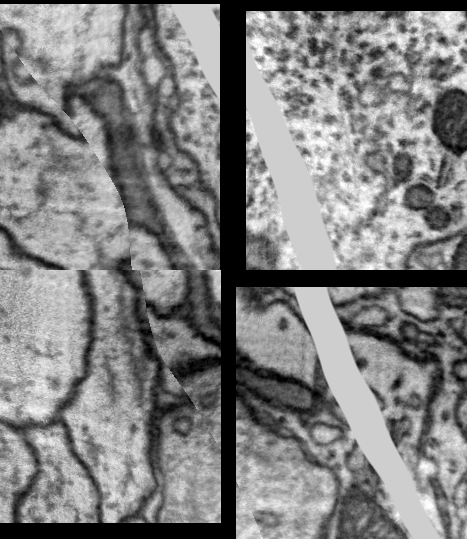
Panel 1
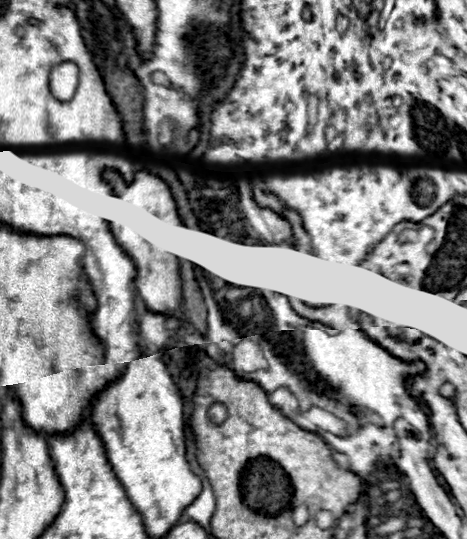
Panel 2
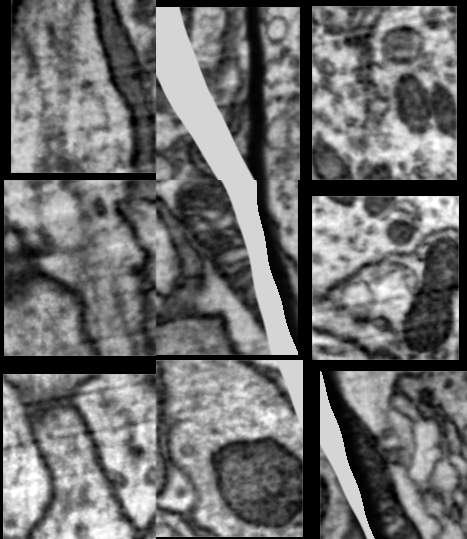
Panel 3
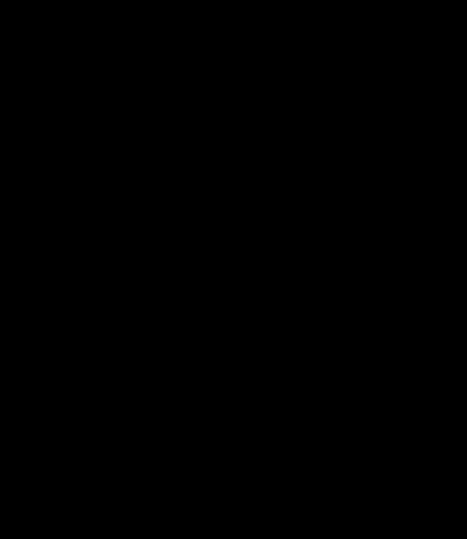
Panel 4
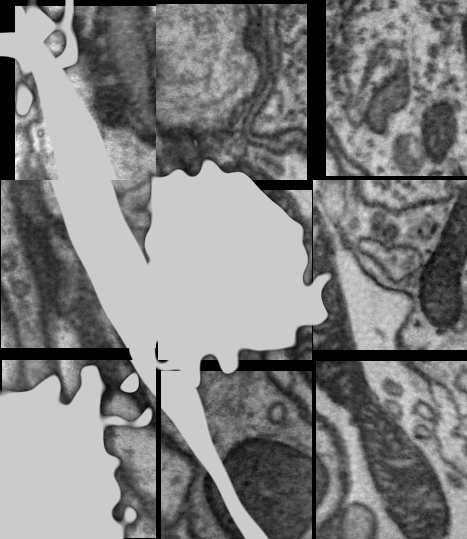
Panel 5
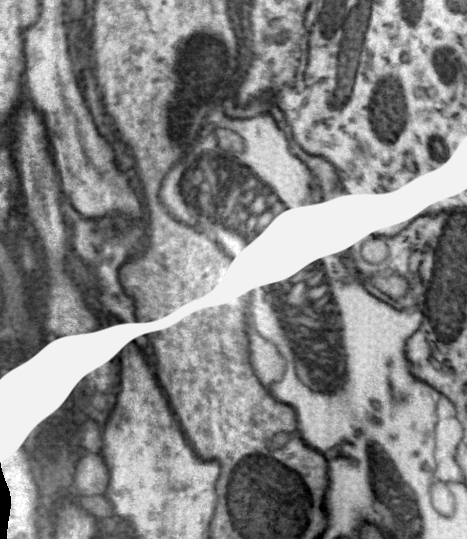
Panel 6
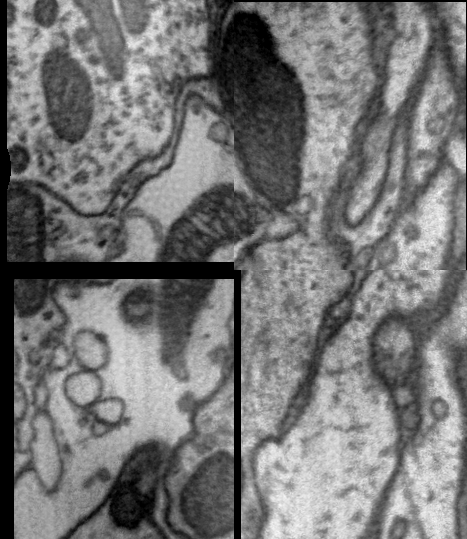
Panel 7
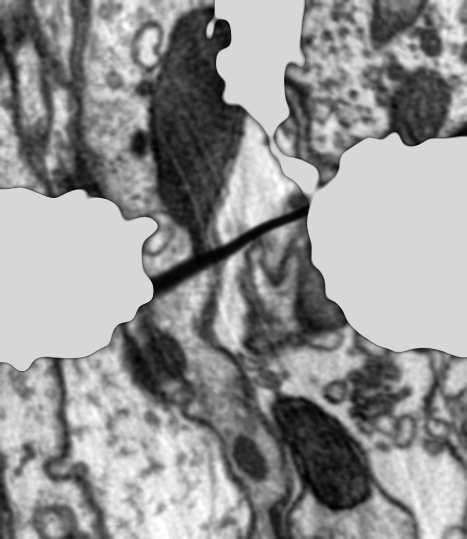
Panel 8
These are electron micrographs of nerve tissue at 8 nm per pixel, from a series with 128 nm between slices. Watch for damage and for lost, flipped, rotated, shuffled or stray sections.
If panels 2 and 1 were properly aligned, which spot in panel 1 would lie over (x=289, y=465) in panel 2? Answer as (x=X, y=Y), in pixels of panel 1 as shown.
(x=262, y=472)

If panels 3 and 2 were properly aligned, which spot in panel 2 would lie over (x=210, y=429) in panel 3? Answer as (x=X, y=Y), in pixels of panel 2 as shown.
(x=219, y=436)

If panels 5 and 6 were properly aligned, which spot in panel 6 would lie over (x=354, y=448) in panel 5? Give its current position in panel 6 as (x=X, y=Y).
(x=347, y=472)

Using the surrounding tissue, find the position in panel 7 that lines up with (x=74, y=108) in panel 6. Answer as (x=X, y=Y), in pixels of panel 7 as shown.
(x=378, y=130)

